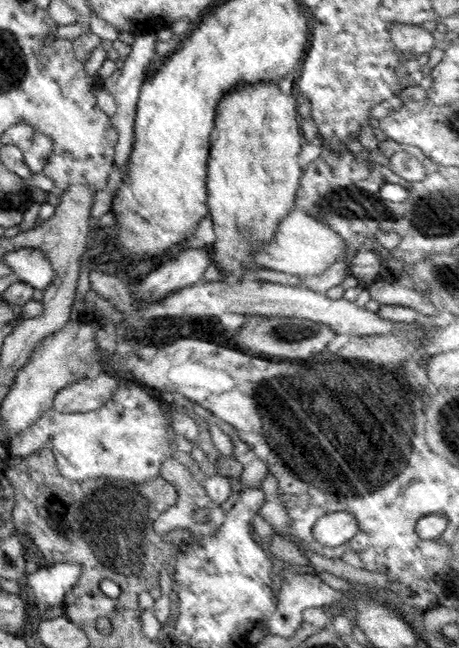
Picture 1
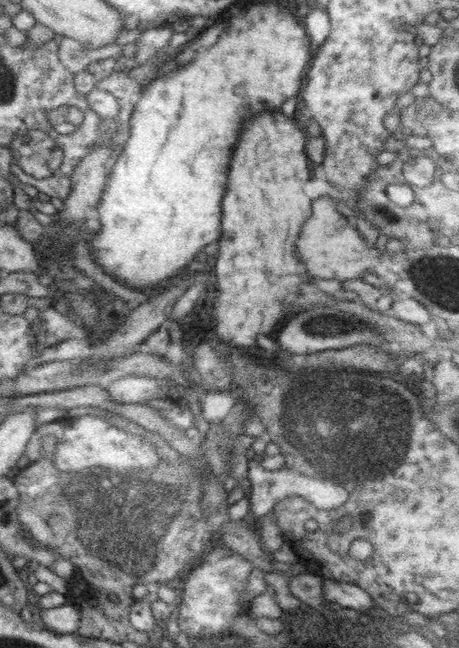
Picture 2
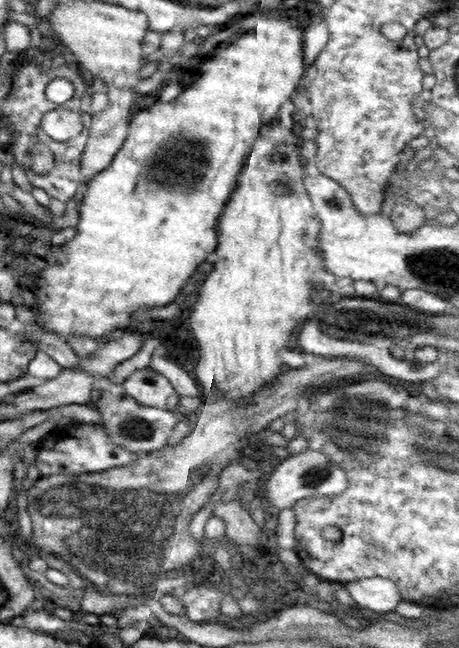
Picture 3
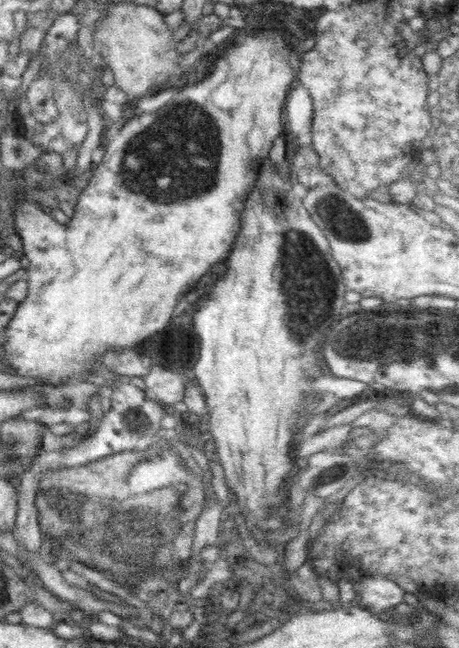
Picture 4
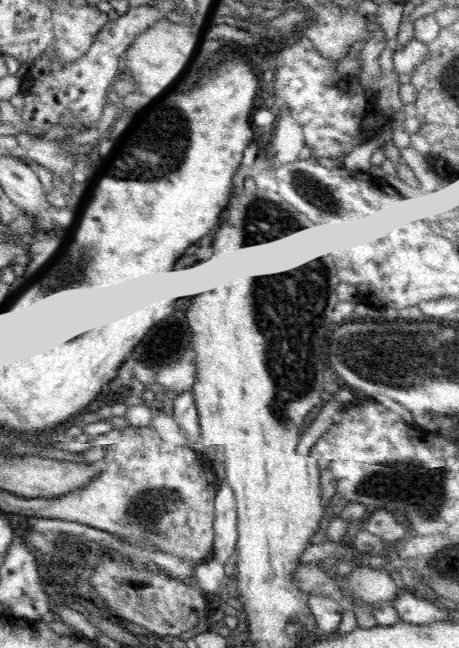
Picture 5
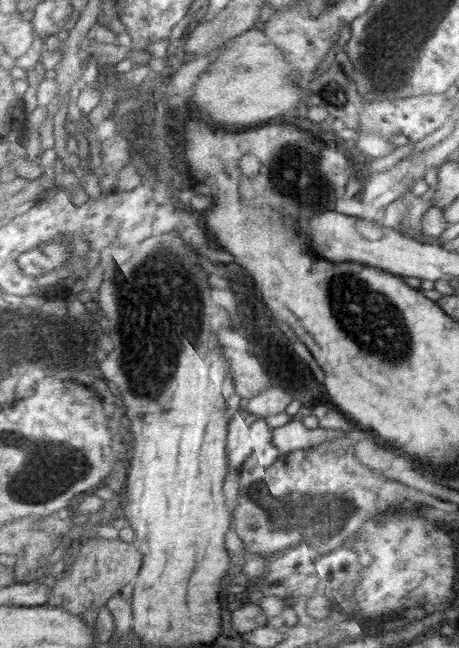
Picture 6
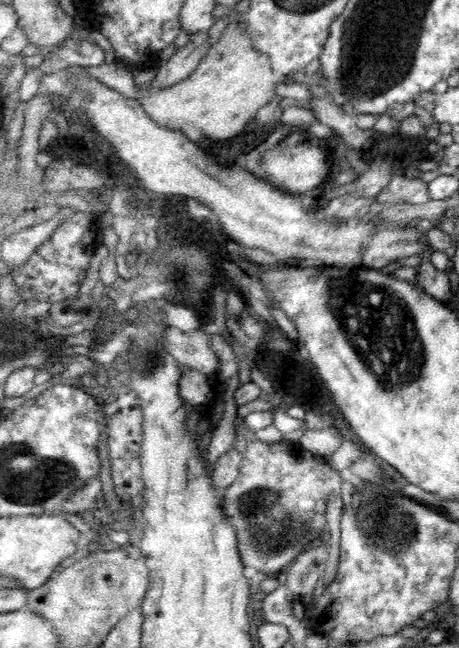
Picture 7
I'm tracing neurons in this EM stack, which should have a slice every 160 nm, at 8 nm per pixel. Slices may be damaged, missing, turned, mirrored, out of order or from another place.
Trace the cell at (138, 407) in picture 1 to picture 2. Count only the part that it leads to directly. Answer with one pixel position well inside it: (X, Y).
(86, 442)

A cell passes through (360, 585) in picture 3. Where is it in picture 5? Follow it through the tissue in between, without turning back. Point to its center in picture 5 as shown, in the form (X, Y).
(413, 611)

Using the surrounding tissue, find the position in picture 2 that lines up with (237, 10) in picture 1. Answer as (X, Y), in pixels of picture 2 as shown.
(244, 15)

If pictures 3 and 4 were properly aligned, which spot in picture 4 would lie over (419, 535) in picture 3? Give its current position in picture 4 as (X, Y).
(416, 536)

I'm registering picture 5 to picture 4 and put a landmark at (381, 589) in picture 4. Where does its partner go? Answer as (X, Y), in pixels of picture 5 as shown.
(395, 609)

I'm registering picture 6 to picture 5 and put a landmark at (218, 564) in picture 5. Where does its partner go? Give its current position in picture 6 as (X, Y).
(244, 539)

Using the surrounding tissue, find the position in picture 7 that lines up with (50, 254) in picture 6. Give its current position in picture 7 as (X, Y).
(61, 254)

